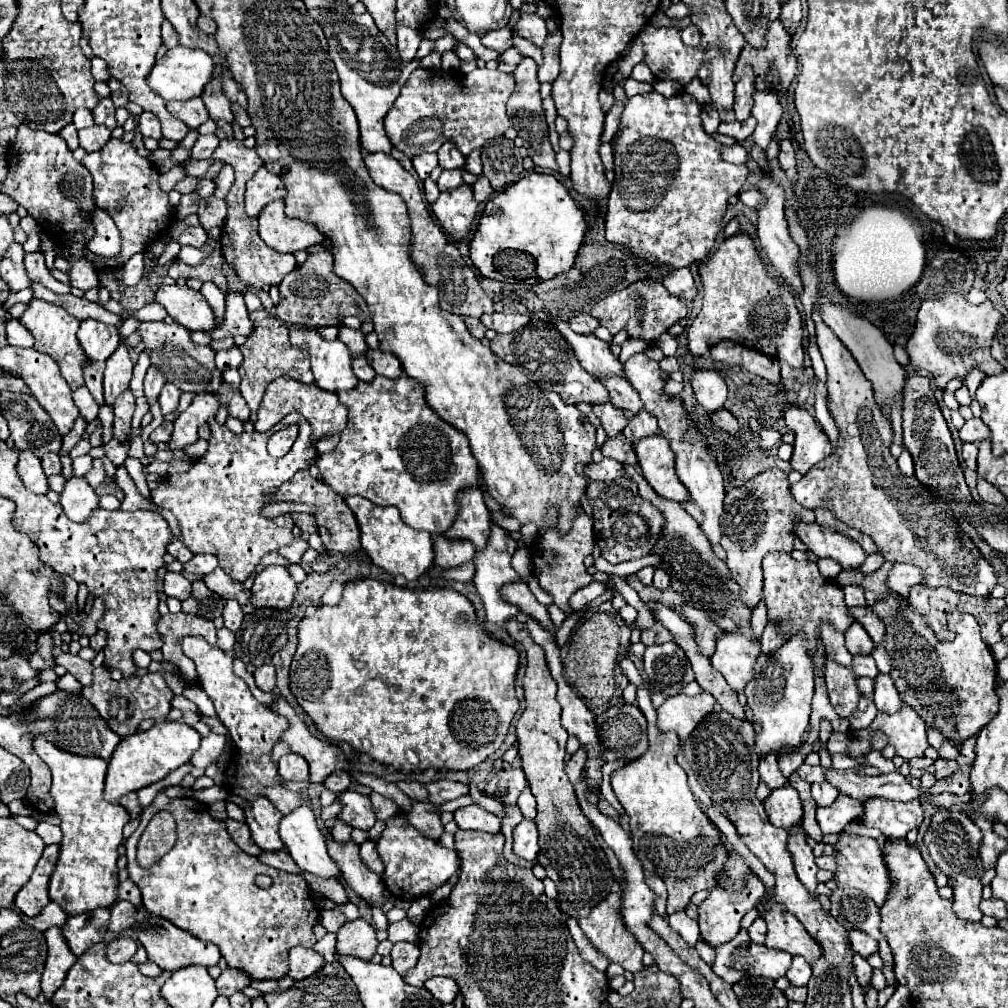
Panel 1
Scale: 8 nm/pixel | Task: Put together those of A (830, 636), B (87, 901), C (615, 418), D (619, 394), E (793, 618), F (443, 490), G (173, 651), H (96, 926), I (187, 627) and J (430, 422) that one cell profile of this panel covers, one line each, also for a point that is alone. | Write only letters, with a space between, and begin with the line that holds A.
A
B
C
D
E
F J
G I
H

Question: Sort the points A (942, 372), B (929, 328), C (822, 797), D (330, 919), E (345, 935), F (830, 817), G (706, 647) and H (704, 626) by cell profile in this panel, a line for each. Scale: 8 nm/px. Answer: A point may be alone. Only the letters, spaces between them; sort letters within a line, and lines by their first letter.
A B
C
D
E
F
G H

